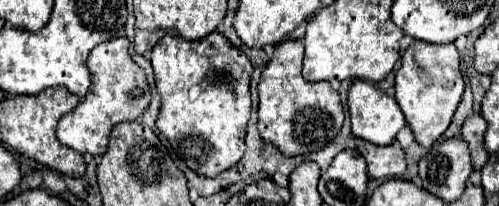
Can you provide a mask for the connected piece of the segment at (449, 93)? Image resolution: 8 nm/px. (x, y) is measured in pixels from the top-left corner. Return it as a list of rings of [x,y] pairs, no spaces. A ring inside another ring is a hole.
[[[414,40],[402,54],[402,66],[396,72],[396,102],[400,104],[408,126],[420,146],[430,148],[446,132],[464,92],[460,56],[454,44],[428,44]]]

